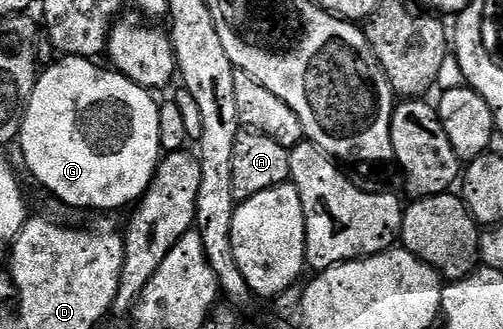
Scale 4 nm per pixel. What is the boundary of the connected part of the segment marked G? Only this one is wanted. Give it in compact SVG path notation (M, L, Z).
M63 56L58 60L62 61L39 72L22 120L22 157L31 175L50 192L51 198L78 211L133 206L145 195L164 153L160 143L160 105L154 102L155 94L132 83L123 73L110 67L101 69L85 57Z

